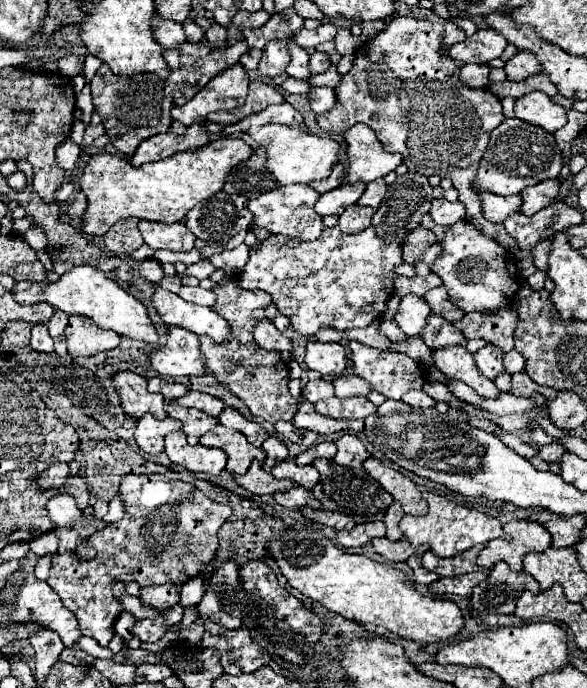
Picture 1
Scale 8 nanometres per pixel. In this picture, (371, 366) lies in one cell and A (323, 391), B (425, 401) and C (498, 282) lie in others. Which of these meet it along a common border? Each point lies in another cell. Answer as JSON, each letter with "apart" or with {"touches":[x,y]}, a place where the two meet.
{"A":"apart","B":{"touches":[410,391]},"C":"apart"}

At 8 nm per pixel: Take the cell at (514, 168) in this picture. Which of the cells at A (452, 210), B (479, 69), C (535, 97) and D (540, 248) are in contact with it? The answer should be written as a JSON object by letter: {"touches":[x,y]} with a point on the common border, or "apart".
{"A":"apart","B":"apart","C":{"touches":[533,123]},"D":"apart"}

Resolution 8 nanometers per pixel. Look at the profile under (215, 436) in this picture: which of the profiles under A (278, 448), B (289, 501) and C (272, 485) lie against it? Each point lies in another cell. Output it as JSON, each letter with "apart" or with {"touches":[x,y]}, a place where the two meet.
{"A":{"touches":[263,453]},"B":"apart","C":{"touches":[248,467]}}

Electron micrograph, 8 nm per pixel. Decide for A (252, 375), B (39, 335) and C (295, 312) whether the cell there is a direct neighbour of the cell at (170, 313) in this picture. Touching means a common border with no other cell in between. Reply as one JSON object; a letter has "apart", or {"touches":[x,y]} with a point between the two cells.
{"A":{"touches":[228,326]},"B":"apart","C":"apart"}

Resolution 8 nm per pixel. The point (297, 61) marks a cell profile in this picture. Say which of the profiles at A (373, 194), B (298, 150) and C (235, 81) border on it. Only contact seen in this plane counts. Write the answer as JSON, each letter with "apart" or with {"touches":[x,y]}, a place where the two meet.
{"A":"apart","B":"apart","C":"apart"}

